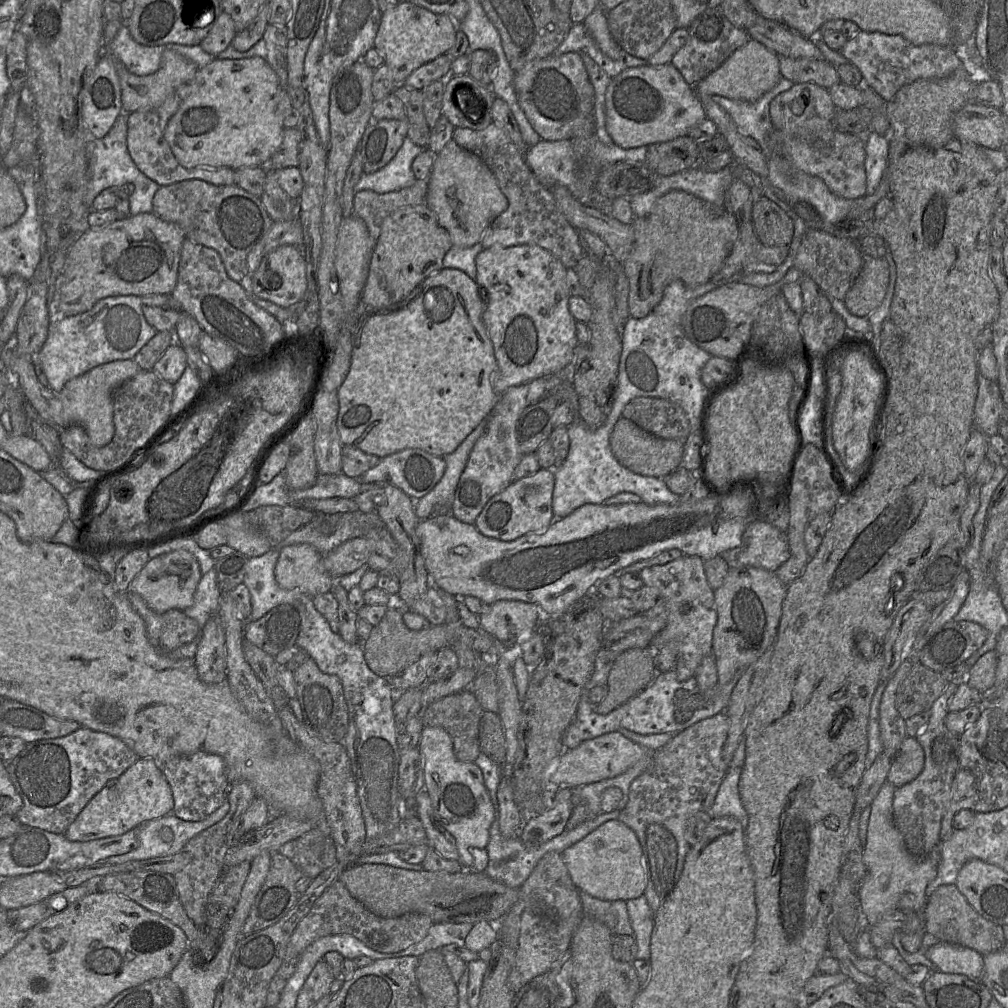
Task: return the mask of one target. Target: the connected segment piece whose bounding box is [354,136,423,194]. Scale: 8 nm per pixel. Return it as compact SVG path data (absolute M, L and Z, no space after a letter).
M407 136L394 158L385 167L361 175L354 192L371 190L384 194L413 186L417 179L412 171L412 163L422 151Z

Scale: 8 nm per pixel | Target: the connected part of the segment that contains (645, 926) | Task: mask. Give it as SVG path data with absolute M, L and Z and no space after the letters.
M645 894L626 901L628 915L637 942L636 959L650 960L650 940L654 926L654 914Z

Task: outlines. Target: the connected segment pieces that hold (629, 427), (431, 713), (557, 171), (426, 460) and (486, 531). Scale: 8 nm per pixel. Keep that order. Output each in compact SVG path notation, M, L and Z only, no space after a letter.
M624 416L617 420L611 432L610 447L616 460L630 471L662 479L680 467L684 454L684 441L659 438Z
M468 689L456 692L426 706L420 717L425 727L443 728L453 739L453 749L456 758L463 762L475 762L480 750L479 725L485 710L481 707L475 695Z
M541 140L524 156L526 164L543 185L549 189L555 185L566 186L580 200L579 190L575 187L576 159L572 141Z
M407 448L381 458L379 463L366 471L359 479L362 483L392 484L413 500L428 494L440 481L446 469L444 457L435 456L423 449Z
M541 468L531 476L515 480L487 502L474 523L475 527L485 536L503 541L546 530L554 521L554 486L554 469Z

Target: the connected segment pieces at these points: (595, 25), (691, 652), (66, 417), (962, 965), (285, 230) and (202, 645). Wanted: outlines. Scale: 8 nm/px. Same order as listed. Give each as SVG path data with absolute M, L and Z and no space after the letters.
M601 7L596 8L584 21L583 25L589 35L595 40L599 49L607 57L616 60L626 53L612 37L608 22L607 12Z
M682 556L681 558L658 566L648 566L642 569L640 576L644 585L655 587L660 592L668 610L668 618L665 627L654 636L649 648L659 651L668 642L678 642L679 653L675 671L679 681L685 681L694 677L702 659L712 653L713 629L717 623L717 610L714 602L714 590L710 587L704 570L704 560L698 556Z
M133 359L114 360L98 365L69 380L58 393L62 404L63 424L75 424L83 427L94 446L102 447L110 443L115 432L112 393L123 382L132 378L141 370Z
M939 942L927 950L926 957L943 973L961 974L974 981L980 981L983 973L983 956L961 945Z
M298 217L273 222L265 236L251 249L246 258L248 278L262 259L280 245L303 245L303 230Z
M217 613L209 618L202 630L194 662L202 682L216 684L226 680L225 631Z

